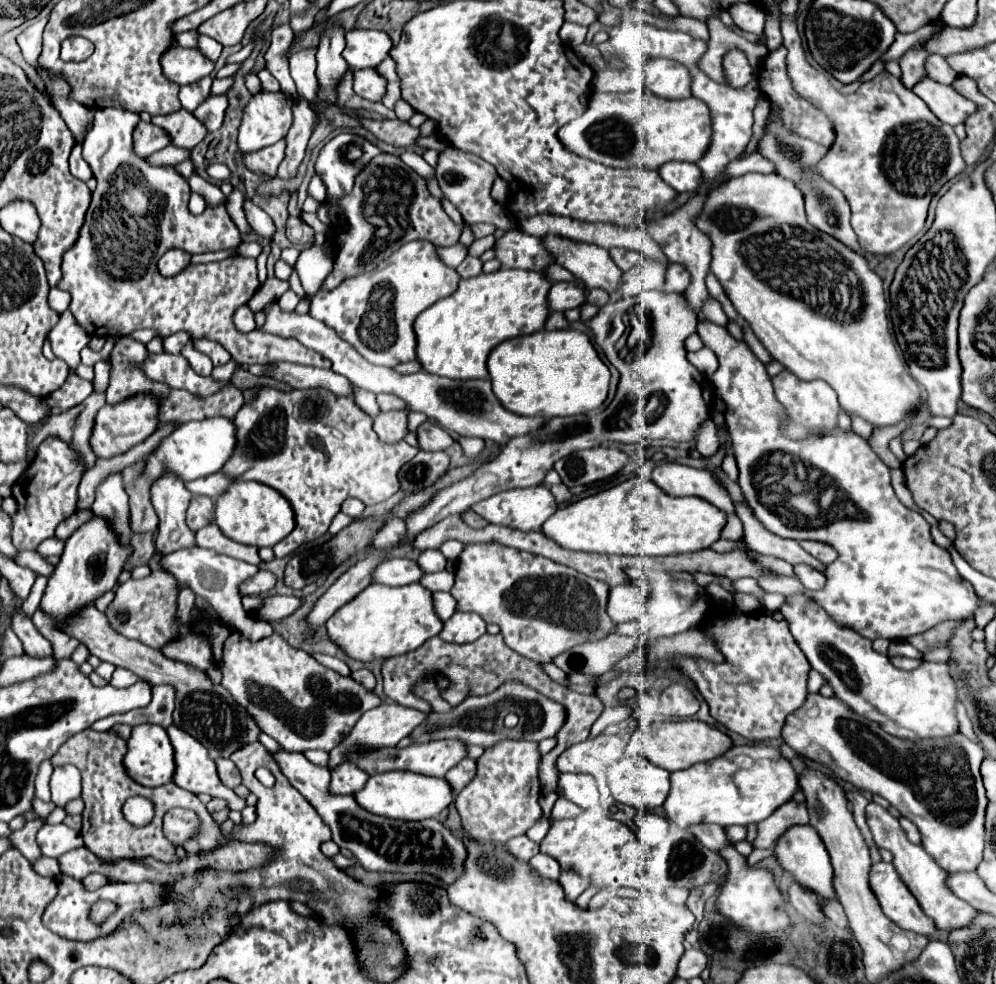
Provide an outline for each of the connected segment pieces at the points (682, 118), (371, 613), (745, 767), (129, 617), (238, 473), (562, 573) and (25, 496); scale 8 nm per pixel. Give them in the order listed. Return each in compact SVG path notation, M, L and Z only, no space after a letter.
M624 92L624 94L594 94L588 110L576 120L568 122L558 130L558 140L576 156L600 162L612 168L642 168L642 170L658 170L662 164L678 160L678 162L696 162L708 148L710 136L710 116L708 106L694 96L684 100L664 100L652 96L652 92Z
M370 584L326 622L330 642L336 644L346 656L360 662L372 662L376 658L386 660L416 650L428 638L436 636L440 628L442 622L434 614L432 594L422 584L406 584L396 588Z
M732 746L724 756L710 762L698 762L686 770L670 774L670 792L664 802L666 818L680 828L710 822L720 826L760 822L784 804L798 788L794 768L772 746Z
M152 570L152 574L142 580L124 582L122 586L116 588L116 598L106 612L112 628L116 628L116 632L120 632L126 638L140 640L146 646L164 648L180 634L180 626L176 622L176 612L178 612L176 588L178 588L176 578L162 570Z
M270 386L262 388L260 394L244 404L238 414L234 416L236 424L236 448L228 462L222 466L222 474L230 476L232 480L254 480L266 484L280 492L294 510L296 526L288 534L288 538L280 540L274 546L276 558L290 556L300 544L310 542L322 536L332 518L340 512L340 506L346 498L358 498L366 506L374 506L378 502L388 500L392 494L400 490L398 484L398 470L418 454L416 446L406 444L380 444L376 432L372 430L372 418L364 414L354 400L336 400L336 396L328 392L312 392L312 390L292 390L292 392L278 392Z
M464 544L458 556L456 584L452 586L452 596L456 598L458 612L476 612L488 624L498 624L506 644L528 660L552 662L556 656L568 652L570 648L606 638L616 632L616 622L608 616L608 584L588 578L564 564L552 562L544 556L522 552L500 544Z
M48 436L36 452L36 458L28 464L24 476L12 488L18 502L18 512L12 516L12 544L16 550L36 550L46 538L54 536L60 522L76 512L78 484L84 476L84 464L78 452L58 436Z

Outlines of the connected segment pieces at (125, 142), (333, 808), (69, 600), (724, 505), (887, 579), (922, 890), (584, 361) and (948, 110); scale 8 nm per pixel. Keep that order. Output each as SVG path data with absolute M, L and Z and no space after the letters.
M102 108L94 114L94 126L88 132L82 144L82 156L90 164L94 178L98 180L96 190L92 192L92 204L88 208L88 216L84 222L84 230L80 230L78 242L64 254L62 262L62 280L58 288L68 290L72 294L70 312L76 322L90 336L112 336L112 334L130 334L140 328L152 328L162 338L186 330L192 338L210 338L232 354L232 358L240 364L268 364L268 362L290 362L304 364L312 368L330 368L328 360L310 348L304 348L298 340L288 340L280 336L253 330L249 333L238 332L232 324L232 312L240 308L250 296L260 288L256 260L254 258L224 258L220 262L208 264L192 264L184 268L174 278L164 278L158 272L160 256L170 248L180 248L190 254L212 252L220 248L236 248L242 242L240 230L234 224L232 216L226 210L226 204L208 206L200 216L194 216L188 210L190 186L188 180L178 174L174 166L152 166L142 156L134 152L134 128L138 126L140 116L130 114L126 110Z
M280 750L274 754L280 770L290 780L290 784L304 794L304 798L318 810L326 826L332 830L332 840L340 846L350 850L356 860L372 872L402 872L402 874L432 874L446 886L458 880L466 866L468 850L464 842L452 834L442 822L436 818L420 820L420 822L406 822L406 820L384 820L382 816L372 816L364 812L354 800L354 796L342 796L330 792L330 772L328 768L310 764L304 754Z
M96 516L90 522L82 524L66 540L64 554L60 562L54 566L54 572L48 578L40 602L40 610L54 620L56 630L64 630L68 626L68 620L76 616L76 612L84 610L86 606L92 606L102 594L106 594L116 586L130 552L132 548L120 548L120 544L116 544L116 536L108 532L108 524L104 524L104 520Z
M662 461L655 465L650 480L668 496L698 496L712 502L716 508L726 512L726 516L736 512L728 492L720 488L706 470Z
M700 320L698 322L698 328L696 328L696 334L702 338L704 346L708 346L716 356L718 356L718 370L714 372L714 376L710 378L712 380L712 386L714 386L714 392L726 402L726 424L730 428L730 436L732 436L732 448L734 448L734 456L736 456L736 462L738 462L738 470L740 470L740 478L738 478L738 484L744 492L744 498L746 502L752 506L754 510L754 516L774 534L782 536L782 538L792 538L792 540L818 540L818 542L826 542L830 546L836 548L838 557L836 561L829 564L824 572L826 574L826 584L822 590L808 590L804 586L800 586L800 580L796 578L796 588L794 588L794 594L802 594L802 596L808 596L812 602L820 604L840 626L844 628L850 628L850 630L856 630L858 634L862 634L864 638L868 640L876 640L876 638L888 638L888 640L900 640L900 638L908 638L908 636L914 636L914 634L920 634L920 632L926 632L930 630L932 626L944 622L944 620L966 620L966 618L972 618L980 606L980 596L974 592L974 586L970 582L966 582L964 578L958 576L956 572L956 566L952 564L952 558L946 550L942 550L940 546L936 546L932 542L932 536L930 536L930 524L916 512L908 510L894 494L894 488L890 484L890 468L878 458L878 454L870 448L870 444L860 438L858 434L854 432L842 432L842 430L836 430L832 436L818 436L818 438L812 438L812 440L804 440L804 442L794 442L794 440L788 440L780 434L780 422L784 420L784 410L780 408L780 404L776 404L774 400L774 390L772 390L772 382L770 382L770 376L764 368L764 364L754 356L754 352L748 348L746 342L740 342L736 338L732 338L722 326L710 322L710 320Z
M870 802L868 808L866 808L866 822L868 822L868 826L870 826L870 832L872 832L874 842L876 842L880 848L886 848L886 850L890 850L890 852L894 854L894 860L896 860L896 866L894 866L894 868L896 868L896 872L900 874L902 882L904 882L904 884L908 886L908 890L916 896L920 908L936 922L936 926L938 926L940 930L952 932L952 930L958 930L958 928L968 926L968 924L976 918L978 910L974 910L968 902L964 902L964 900L960 900L956 894L952 894L952 890L948 888L948 872L944 872L944 870L932 860L932 856L928 856L928 854L924 852L922 846L912 844L912 842L906 838L904 830L902 830L900 824L898 824L898 818L890 816L886 808L882 808L882 806Z
M540 330L498 344L488 356L492 388L500 404L520 416L574 416L596 410L608 394L610 370L584 332Z
M924 76L912 90L928 104L928 108L942 122L950 126L962 124L968 116L972 116L978 110L978 106L972 100L960 96L952 86L940 84L928 76Z

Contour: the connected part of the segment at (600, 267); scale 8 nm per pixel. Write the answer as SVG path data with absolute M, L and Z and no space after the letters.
M544 236L556 262L580 278L588 288L602 288L616 294L622 282L622 270L612 262L606 248L586 242L572 242L560 236Z

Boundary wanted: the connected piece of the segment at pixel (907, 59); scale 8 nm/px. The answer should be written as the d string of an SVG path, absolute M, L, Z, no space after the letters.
M914 46L898 60L898 64L902 68L902 82L906 84L906 88L912 88L920 80L920 76L926 74L924 72L926 56L928 56L926 50L922 50L920 46Z

